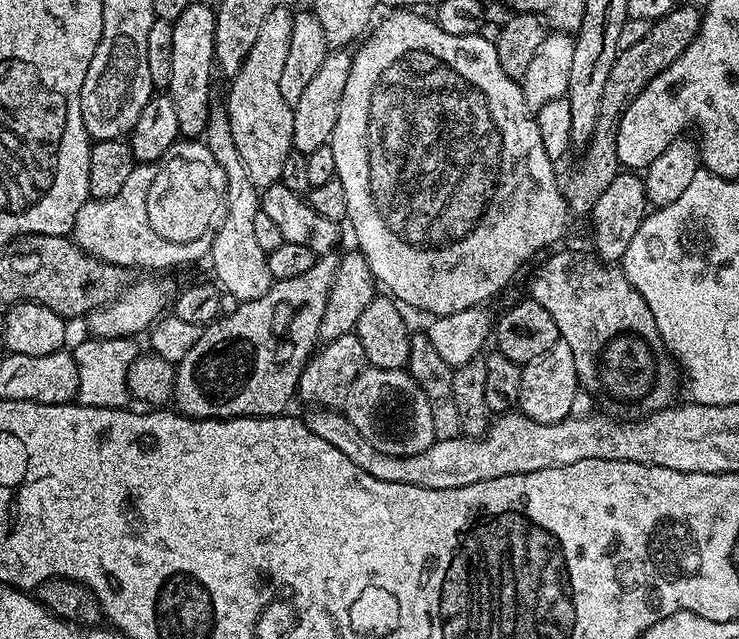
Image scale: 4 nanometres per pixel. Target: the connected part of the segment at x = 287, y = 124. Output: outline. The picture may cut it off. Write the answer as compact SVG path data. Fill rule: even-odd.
M275 8L262 22L262 30L258 30L258 39L254 46L250 46L250 52L246 54L246 60L238 70L238 74L231 77L232 89L228 92L228 105L226 111L230 118L230 134L234 136L234 146L238 146L238 154L246 166L246 174L250 182L254 182L257 189L263 190L271 184L280 183L282 166L288 155L294 151L292 139L294 138L294 114L293 105L282 98L282 90L278 90L278 81L282 79L282 69L286 63L286 53L290 50L290 30L292 29L293 13L286 8Z

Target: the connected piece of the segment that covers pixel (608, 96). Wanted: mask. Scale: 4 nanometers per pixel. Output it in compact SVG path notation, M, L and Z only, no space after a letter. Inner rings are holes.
M681 3L679 6L666 13L661 20L651 21L646 38L634 42L634 46L626 46L616 54L614 66L610 66L610 74L606 78L606 86L602 89L602 100L598 106L598 122L594 126L594 134L588 139L583 149L584 157L580 165L572 172L568 185L563 185L562 195L569 213L576 216L587 217L591 213L594 202L598 202L602 190L614 182L614 178L621 171L622 165L616 150L616 126L620 122L620 115L642 94L642 90L670 62L674 62L686 50L698 34L700 29L700 18L702 15L699 7L692 4Z

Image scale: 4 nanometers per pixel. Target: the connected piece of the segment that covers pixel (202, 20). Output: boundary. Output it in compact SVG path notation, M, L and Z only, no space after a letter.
M189 2L186 6L186 11L177 20L171 21L171 25L174 46L170 50L170 82L166 89L166 95L170 98L170 102L174 102L174 110L178 117L178 130L181 137L200 138L203 137L208 125L208 113L210 111L208 98L212 88L212 72L214 76L214 65L216 63L216 55L214 54L216 14L213 5Z

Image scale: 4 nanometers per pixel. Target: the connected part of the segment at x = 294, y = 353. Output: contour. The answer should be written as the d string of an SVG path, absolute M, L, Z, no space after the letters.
M335 251L317 255L306 274L273 282L262 298L237 303L229 316L221 315L207 325L190 354L175 365L175 411L193 420L287 413L288 403L300 387L304 365L317 347L326 298L339 265L340 256Z

